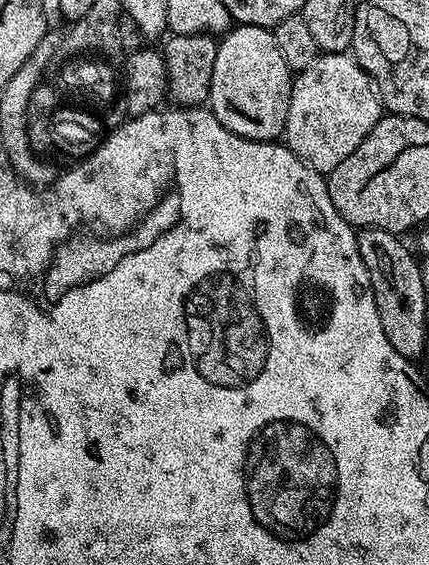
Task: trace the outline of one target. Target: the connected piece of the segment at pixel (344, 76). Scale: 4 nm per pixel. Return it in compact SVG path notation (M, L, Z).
M319 53L308 68L297 71L290 87L285 145L307 166L326 176L356 148L384 117L382 99L370 77L349 53Z

